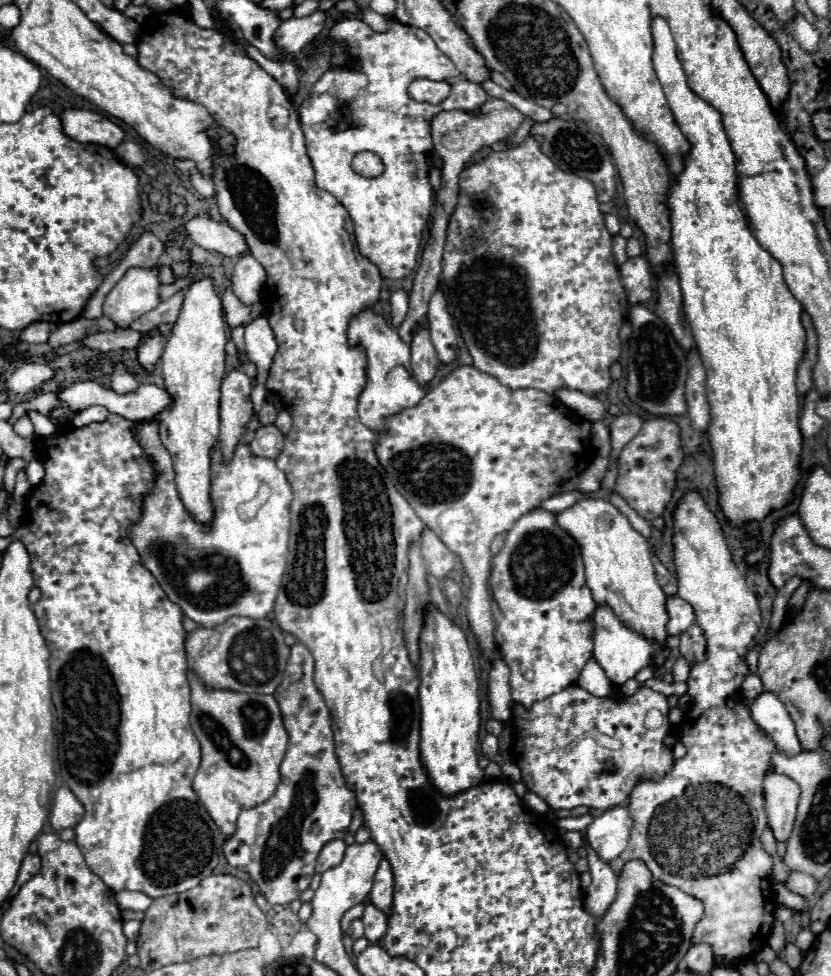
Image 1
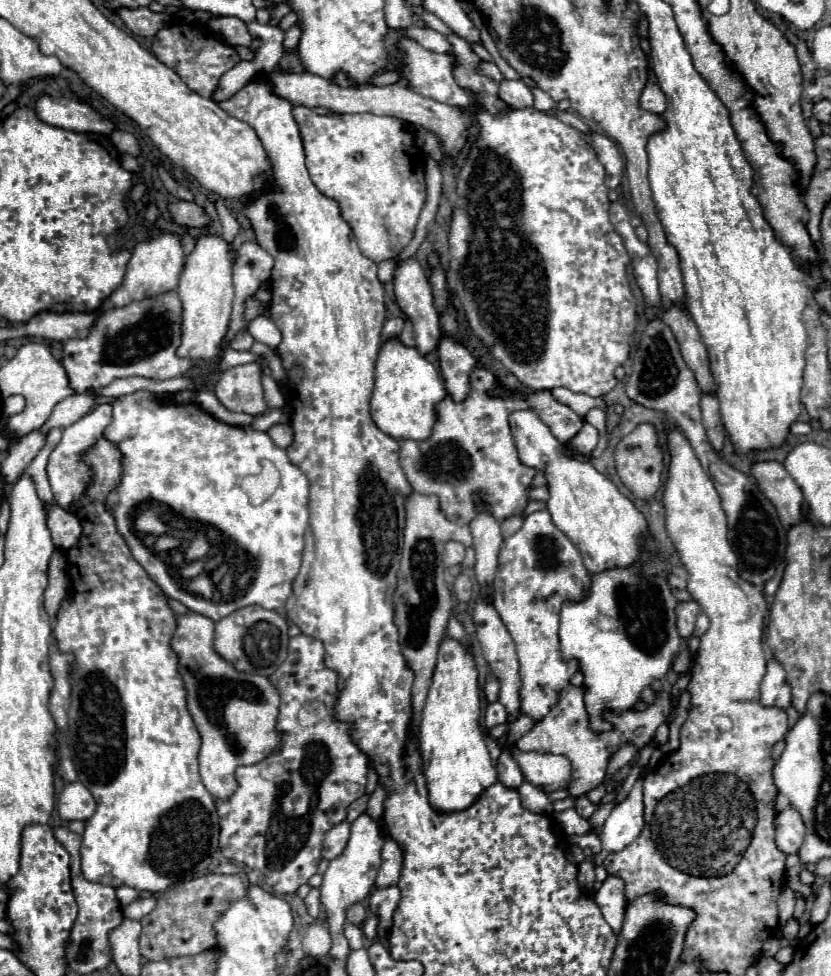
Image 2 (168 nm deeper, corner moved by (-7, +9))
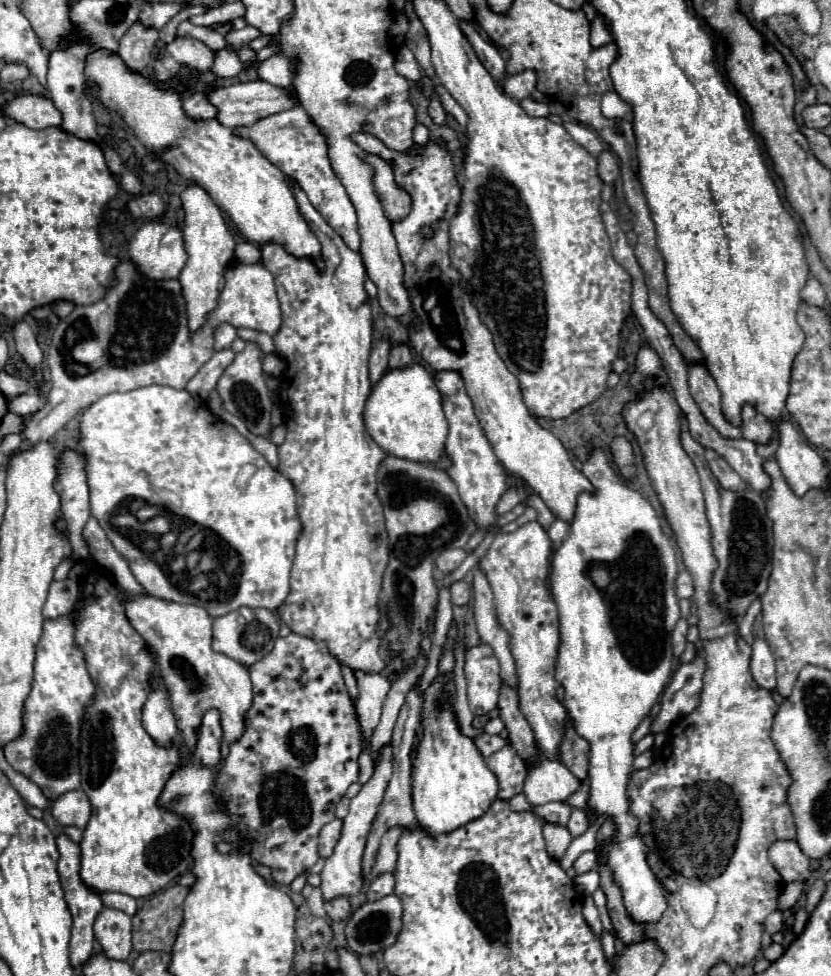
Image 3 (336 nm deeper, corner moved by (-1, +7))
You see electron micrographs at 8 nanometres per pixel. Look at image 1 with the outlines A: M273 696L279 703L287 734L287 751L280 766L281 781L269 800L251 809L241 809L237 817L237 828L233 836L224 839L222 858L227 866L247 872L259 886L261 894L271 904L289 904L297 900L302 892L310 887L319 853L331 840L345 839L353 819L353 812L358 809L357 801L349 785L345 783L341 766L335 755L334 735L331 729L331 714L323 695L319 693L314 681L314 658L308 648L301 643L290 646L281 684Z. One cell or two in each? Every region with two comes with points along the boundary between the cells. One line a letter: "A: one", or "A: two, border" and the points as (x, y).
A: one

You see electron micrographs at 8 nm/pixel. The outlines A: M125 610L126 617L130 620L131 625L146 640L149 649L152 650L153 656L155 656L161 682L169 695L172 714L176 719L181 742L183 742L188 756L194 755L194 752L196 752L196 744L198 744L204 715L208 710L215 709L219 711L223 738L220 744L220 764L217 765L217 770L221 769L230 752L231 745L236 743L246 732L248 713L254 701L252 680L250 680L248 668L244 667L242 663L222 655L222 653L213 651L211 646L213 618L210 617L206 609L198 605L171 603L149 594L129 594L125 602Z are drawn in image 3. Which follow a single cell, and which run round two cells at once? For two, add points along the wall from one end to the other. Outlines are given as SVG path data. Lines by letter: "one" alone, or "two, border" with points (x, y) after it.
A: one

